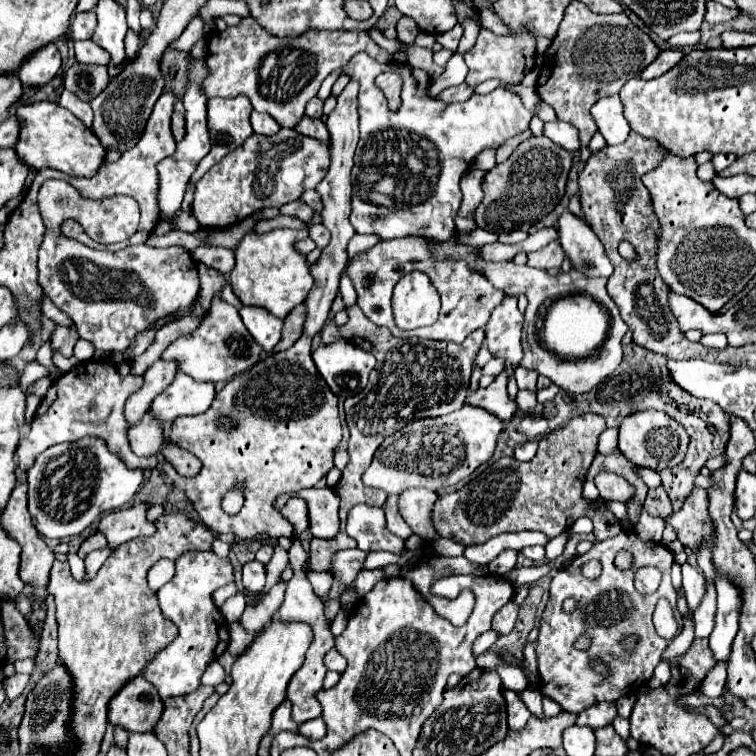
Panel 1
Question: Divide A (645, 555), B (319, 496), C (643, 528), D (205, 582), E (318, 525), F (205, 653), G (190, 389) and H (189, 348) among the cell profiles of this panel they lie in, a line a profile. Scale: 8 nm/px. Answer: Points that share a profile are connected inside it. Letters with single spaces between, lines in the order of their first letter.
A
B E
C
D F
G
H

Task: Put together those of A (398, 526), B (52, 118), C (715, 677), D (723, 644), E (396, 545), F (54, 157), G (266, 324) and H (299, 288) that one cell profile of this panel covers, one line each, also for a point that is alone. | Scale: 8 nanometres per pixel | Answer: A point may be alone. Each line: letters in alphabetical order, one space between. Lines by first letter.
A
B F
C
D
E
G
H

